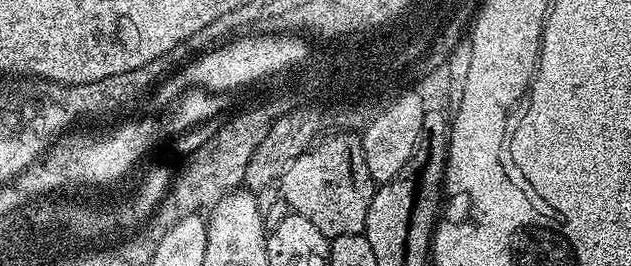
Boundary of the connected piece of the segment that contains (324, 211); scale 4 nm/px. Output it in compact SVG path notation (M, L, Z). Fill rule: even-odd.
M361 138L327 143L313 155L299 159L290 172L280 178L280 197L291 212L308 217L329 240L365 232L368 205L372 205L375 190L376 184L364 161Z

